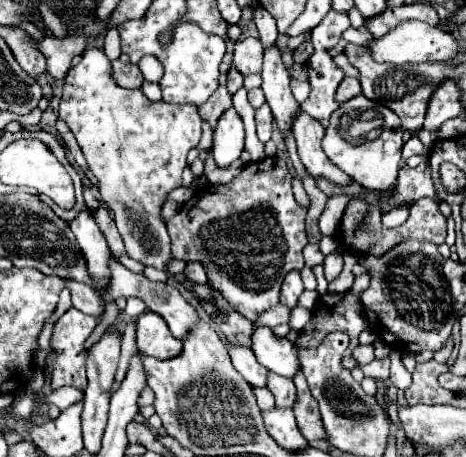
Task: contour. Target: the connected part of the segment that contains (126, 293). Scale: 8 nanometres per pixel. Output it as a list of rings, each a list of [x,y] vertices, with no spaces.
[[[113,259],[111,261],[111,297],[117,299],[121,295],[123,297],[139,297],[139,299],[143,299],[149,311],[159,313],[167,321],[173,337],[177,337],[177,339],[185,339],[187,331],[191,331],[191,327],[195,327],[195,323],[199,323],[197,311],[183,299],[183,295],[179,293],[177,287],[173,287],[169,283],[161,283],[161,281],[151,281],[143,273],[131,273],[121,263],[117,263]]]

